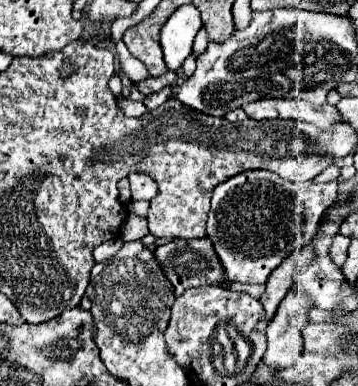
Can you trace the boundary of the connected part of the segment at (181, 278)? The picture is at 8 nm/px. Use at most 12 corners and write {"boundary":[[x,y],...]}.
{"boundary":[[209,238],[171,240],[155,260],[181,296],[223,278]]}

